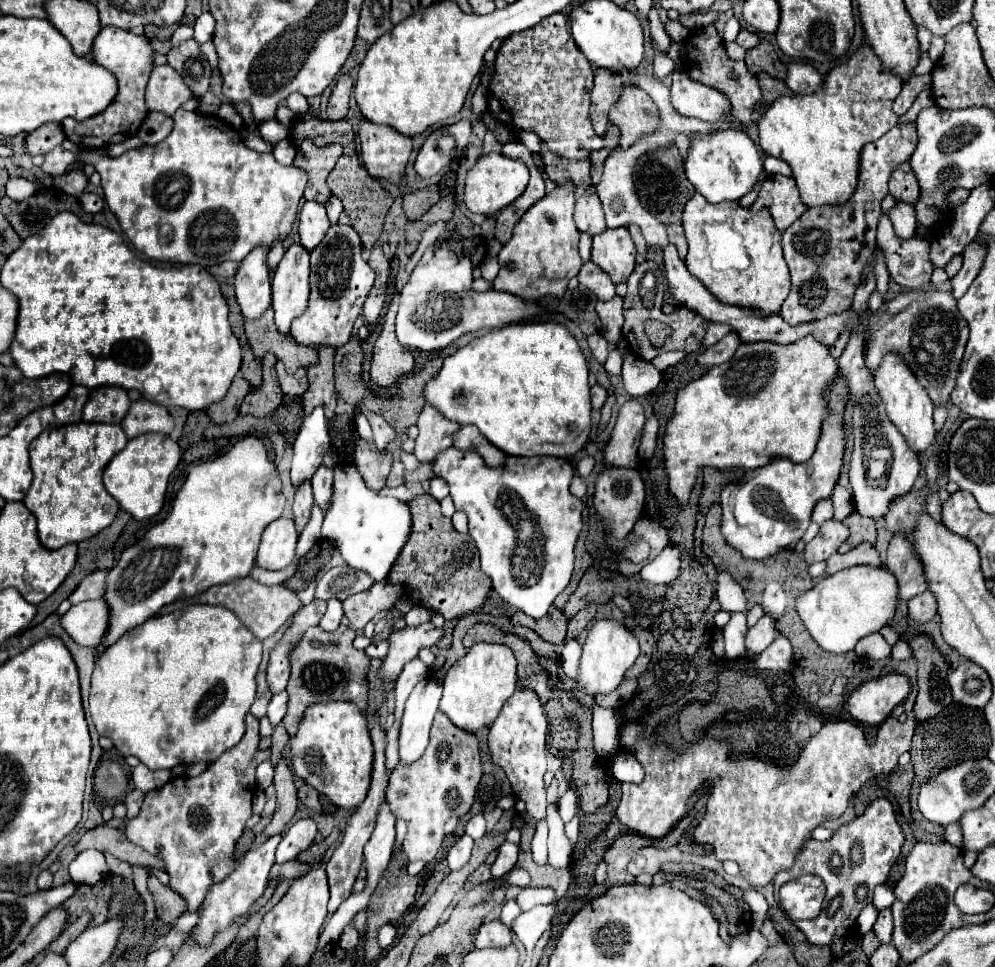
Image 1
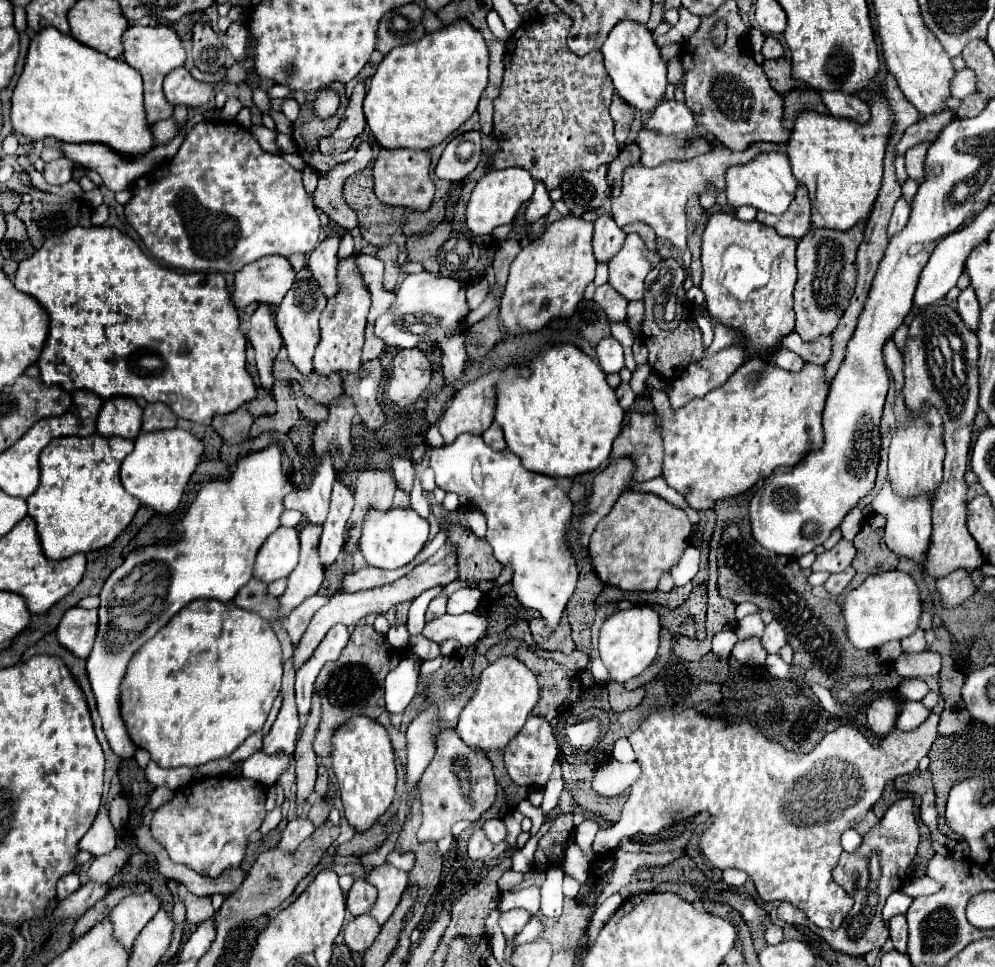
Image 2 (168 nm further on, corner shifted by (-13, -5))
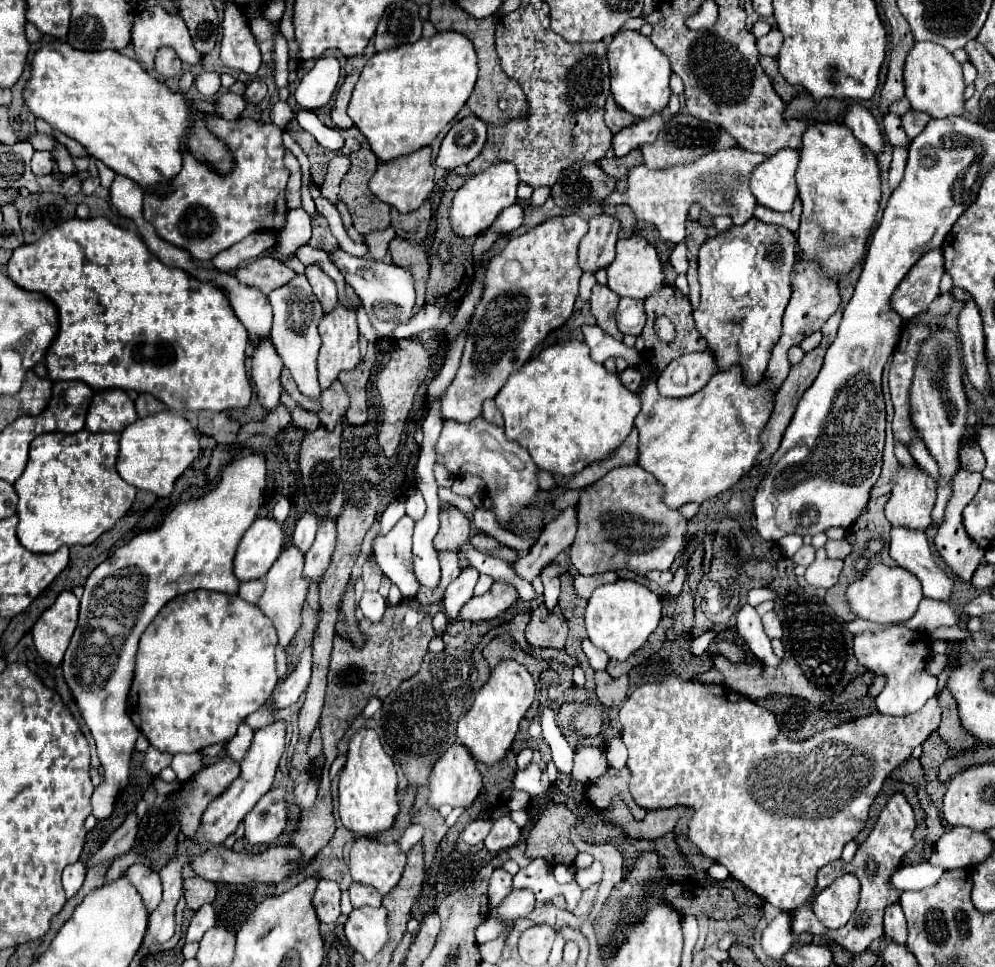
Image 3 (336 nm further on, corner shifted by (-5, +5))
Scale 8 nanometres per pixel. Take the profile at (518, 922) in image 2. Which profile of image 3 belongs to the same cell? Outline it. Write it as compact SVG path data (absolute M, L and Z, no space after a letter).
M514 889L504 903L498 907L498 913L506 919L520 919L520 917L528 917L534 911L534 893L532 889Z

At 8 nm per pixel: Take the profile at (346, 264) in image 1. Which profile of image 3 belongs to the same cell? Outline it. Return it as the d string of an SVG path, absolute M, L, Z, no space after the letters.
M338 305L330 315L322 317L318 329L322 337L318 375L320 387L328 389L338 379L340 371L352 371L360 363L356 313Z

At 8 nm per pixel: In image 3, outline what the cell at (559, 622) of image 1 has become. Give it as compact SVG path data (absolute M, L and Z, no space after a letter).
M540 605L532 611L532 619L526 627L526 641L532 647L564 649L566 635L568 635L568 625L558 607L548 611L544 605Z

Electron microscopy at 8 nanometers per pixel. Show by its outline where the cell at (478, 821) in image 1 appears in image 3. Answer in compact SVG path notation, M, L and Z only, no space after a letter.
M502 815L498 821L494 821L492 831L488 833L488 837L484 839L484 847L490 853L498 853L502 849L514 847L520 839L520 827L510 819L510 815Z

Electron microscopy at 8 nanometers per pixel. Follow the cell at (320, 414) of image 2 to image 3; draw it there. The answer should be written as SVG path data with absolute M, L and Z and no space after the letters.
M286 391L282 393L282 405L286 405L286 409L290 411L292 415L292 423L304 431L314 431L316 427L320 427L320 419L316 413L310 413L310 411L304 411Z

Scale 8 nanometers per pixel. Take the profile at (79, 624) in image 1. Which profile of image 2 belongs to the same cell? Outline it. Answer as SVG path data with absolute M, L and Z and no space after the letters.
M72 607L64 613L60 621L58 641L68 647L76 657L86 659L88 653L92 653L94 637L98 629L98 609L82 609Z

